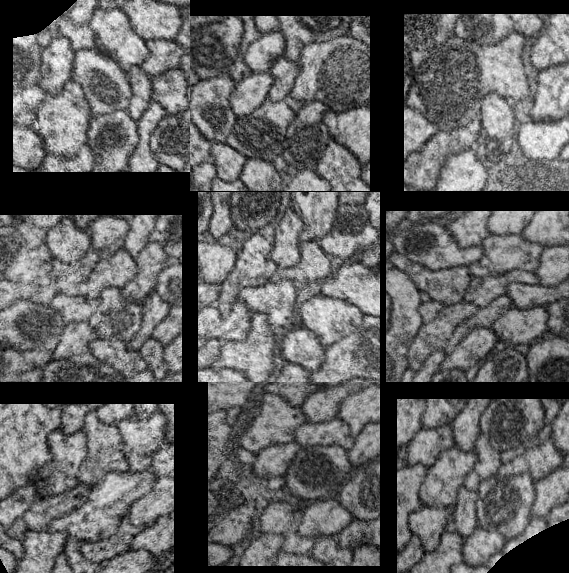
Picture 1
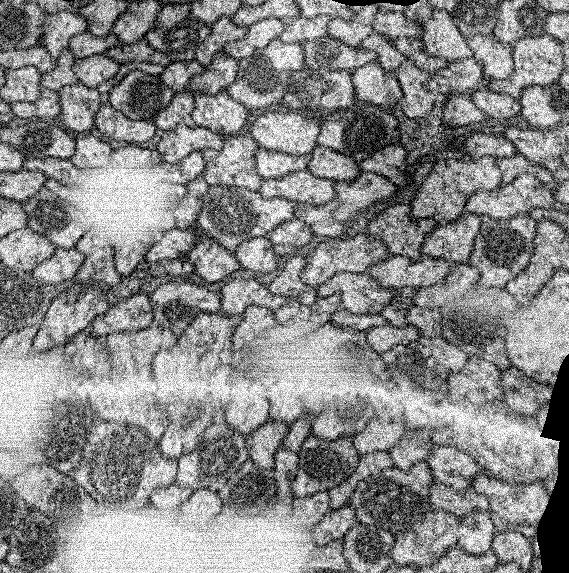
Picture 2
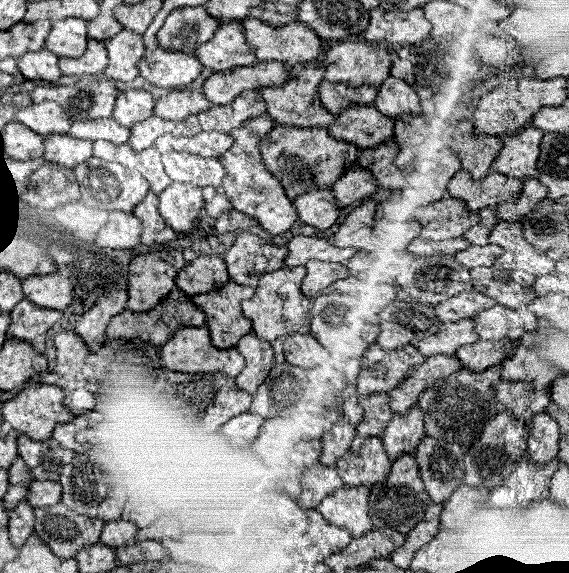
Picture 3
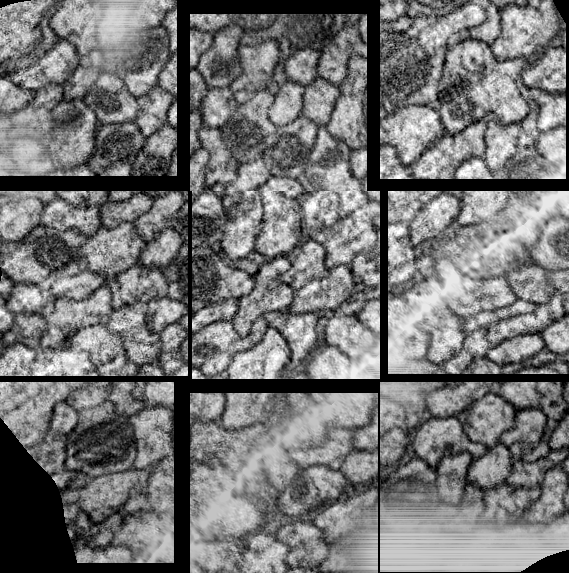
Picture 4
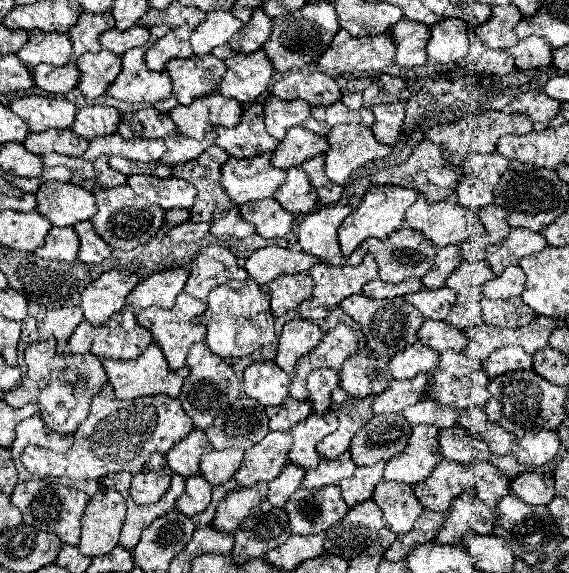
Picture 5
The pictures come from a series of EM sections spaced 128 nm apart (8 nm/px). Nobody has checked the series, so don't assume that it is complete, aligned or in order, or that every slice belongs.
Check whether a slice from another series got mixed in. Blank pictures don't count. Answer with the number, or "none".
none

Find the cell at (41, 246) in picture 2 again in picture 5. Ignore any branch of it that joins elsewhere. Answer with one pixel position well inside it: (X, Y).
(24, 232)

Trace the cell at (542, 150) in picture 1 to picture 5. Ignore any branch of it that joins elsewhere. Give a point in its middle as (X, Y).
(2, 302)

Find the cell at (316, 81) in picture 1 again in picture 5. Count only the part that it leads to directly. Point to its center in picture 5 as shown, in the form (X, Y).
(118, 437)

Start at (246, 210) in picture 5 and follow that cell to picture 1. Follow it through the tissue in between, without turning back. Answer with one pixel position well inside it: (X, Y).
(330, 318)

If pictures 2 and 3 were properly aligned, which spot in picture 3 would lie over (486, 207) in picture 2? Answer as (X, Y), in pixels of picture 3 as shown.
(550, 129)

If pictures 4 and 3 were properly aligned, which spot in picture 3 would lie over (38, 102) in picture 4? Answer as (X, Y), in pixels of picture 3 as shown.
(511, 492)

